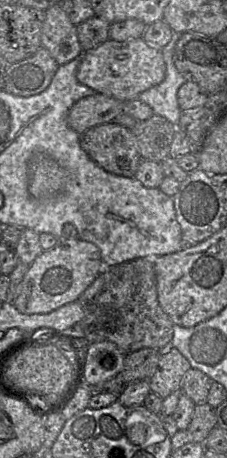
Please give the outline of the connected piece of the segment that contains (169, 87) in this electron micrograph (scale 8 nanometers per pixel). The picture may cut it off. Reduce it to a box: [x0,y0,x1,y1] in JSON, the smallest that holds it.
[137,33,187,124]

